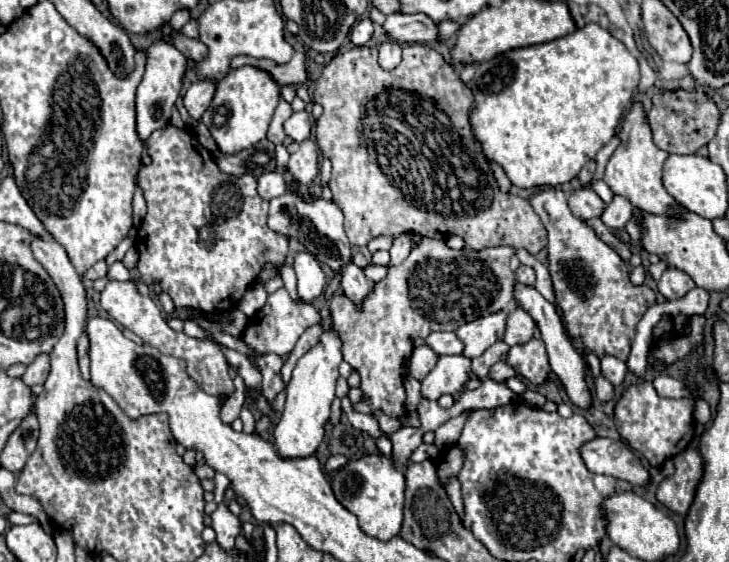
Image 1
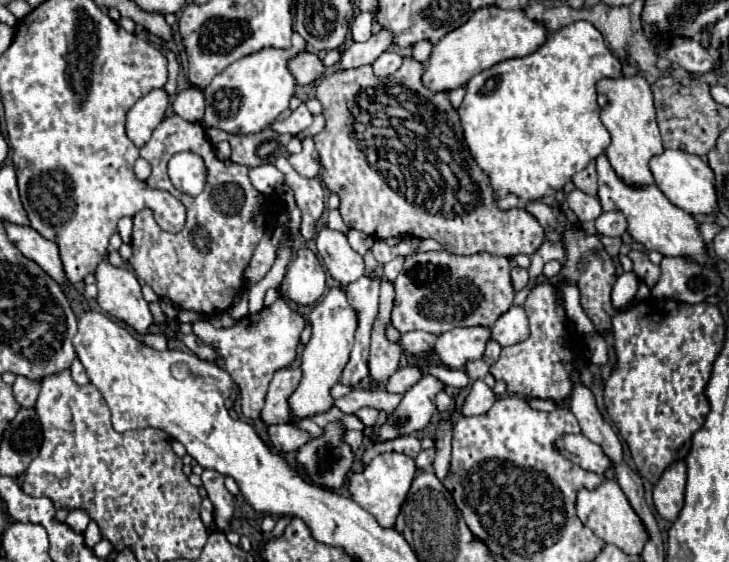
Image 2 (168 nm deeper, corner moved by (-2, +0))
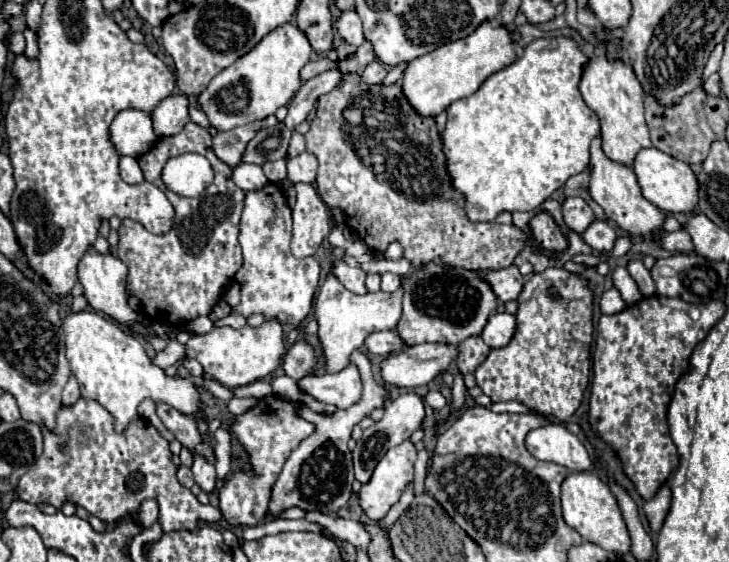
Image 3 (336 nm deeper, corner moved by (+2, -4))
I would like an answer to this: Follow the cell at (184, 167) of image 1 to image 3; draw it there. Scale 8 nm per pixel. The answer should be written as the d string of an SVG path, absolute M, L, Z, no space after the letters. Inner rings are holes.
M189 122L179 134L173 136L159 136L157 142L153 144L153 148L149 152L145 152L143 156L139 156L139 164L145 172L145 180L155 184L157 188L161 188L165 192L165 196L169 198L169 202L175 208L175 226L167 232L167 234L151 234L147 232L139 222L135 220L123 220L119 232L119 248L117 248L117 256L125 262L125 266L129 268L129 276L127 276L127 288L131 292L135 292L141 298L143 310L147 312L147 316L155 322L161 324L185 324L197 316L207 316L215 304L225 296L227 288L233 284L235 274L239 272L241 264L243 264L243 256L241 256L241 246L237 242L239 236L239 216L243 210L243 200L245 200L245 192L239 190L239 186L233 182L231 174L233 168L227 166L225 162L221 162L213 150L211 150L211 136L207 130L199 128L197 124ZM185 152L195 152L205 156L213 170L215 170L215 180L211 186L205 188L205 192L199 198L183 198L179 194L173 194L171 190L167 190L167 186L161 182L161 168L163 162L175 154L185 154Z

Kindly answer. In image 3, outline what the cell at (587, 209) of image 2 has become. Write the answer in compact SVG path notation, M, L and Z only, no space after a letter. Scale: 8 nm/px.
M575 196L575 198L567 198L563 202L563 218L565 218L565 224L571 230L581 234L595 220L595 214L593 214L593 210L589 208L589 204L583 198Z

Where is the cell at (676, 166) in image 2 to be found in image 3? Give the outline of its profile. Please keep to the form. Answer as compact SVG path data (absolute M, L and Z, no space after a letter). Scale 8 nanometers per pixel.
M645 148L635 156L633 172L639 178L643 196L649 202L653 202L657 208L661 208L663 212L681 214L681 212L693 212L697 208L697 204L699 204L699 194L697 194L699 182L697 182L697 176L689 164L685 164L685 162L681 162L669 154L663 154L657 148Z

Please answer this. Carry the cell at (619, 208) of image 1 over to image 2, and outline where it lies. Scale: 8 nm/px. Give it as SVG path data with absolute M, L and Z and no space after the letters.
M603 212L595 220L595 230L603 236L621 236L627 230L627 220L621 212Z

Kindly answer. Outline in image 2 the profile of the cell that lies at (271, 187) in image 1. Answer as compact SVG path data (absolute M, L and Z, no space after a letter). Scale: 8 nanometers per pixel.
M273 164L249 168L249 180L261 194L275 196L283 190L283 174Z

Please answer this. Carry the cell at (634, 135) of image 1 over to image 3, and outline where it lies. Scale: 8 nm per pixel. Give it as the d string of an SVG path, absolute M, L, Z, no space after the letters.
M597 48L595 58L589 58L589 64L583 70L581 94L585 104L597 114L601 122L601 142L603 152L617 164L633 166L633 160L639 150L651 148L649 130L643 116L643 90L635 72L623 62L611 62L605 56L605 48Z

